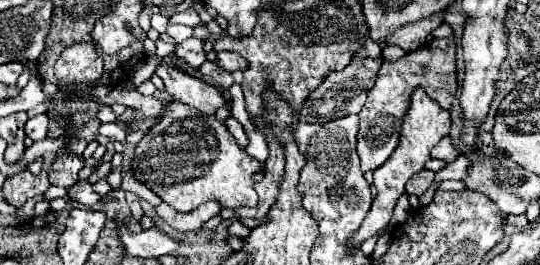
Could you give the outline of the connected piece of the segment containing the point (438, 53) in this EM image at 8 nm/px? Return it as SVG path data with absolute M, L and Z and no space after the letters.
M433 38L425 46L405 54L397 62L385 62L383 70L379 70L379 78L371 88L371 94L359 112L361 124L357 134L357 154L361 158L361 168L375 170L379 168L397 148L399 132L403 118L409 110L411 94L417 88L423 88L431 100L447 108L451 112L453 96L457 94L457 66L455 66L455 42L451 38Z

